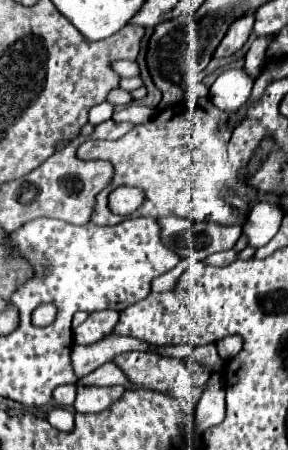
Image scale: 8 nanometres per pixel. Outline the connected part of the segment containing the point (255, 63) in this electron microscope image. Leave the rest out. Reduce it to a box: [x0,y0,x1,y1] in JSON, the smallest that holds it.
[244,35,270,79]

